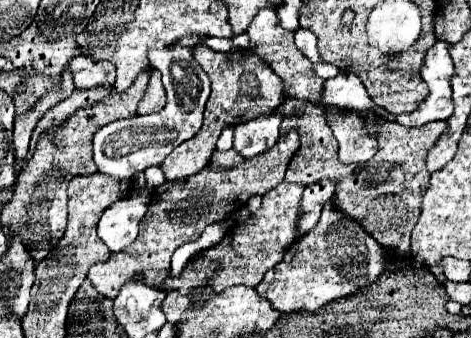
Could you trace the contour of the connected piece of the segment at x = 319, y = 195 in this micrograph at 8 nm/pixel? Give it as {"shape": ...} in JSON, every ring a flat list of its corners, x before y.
{"shape":[[321,180,303,190,297,216,297,236,307,234,317,224,323,206,333,198,333,190,335,184,331,184,329,180]]}

